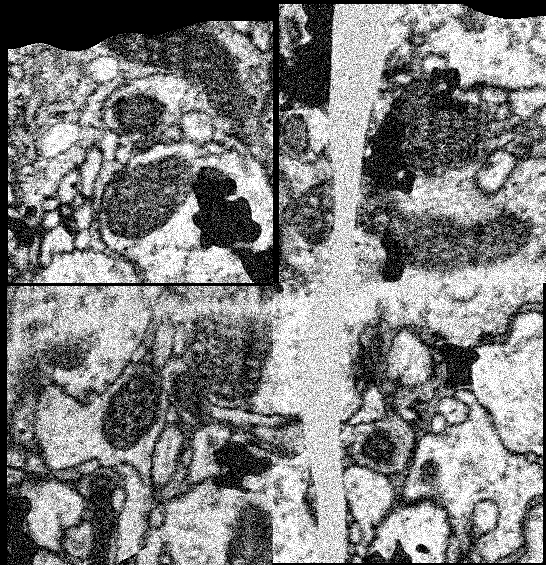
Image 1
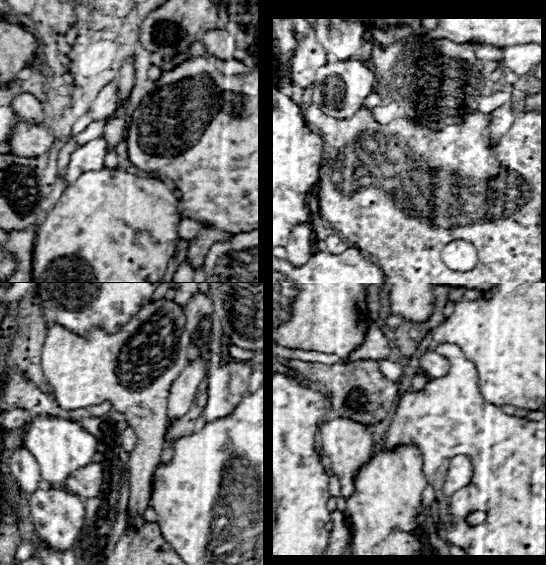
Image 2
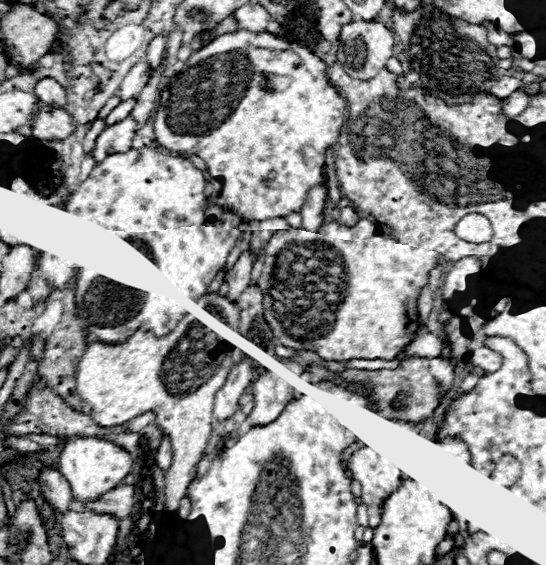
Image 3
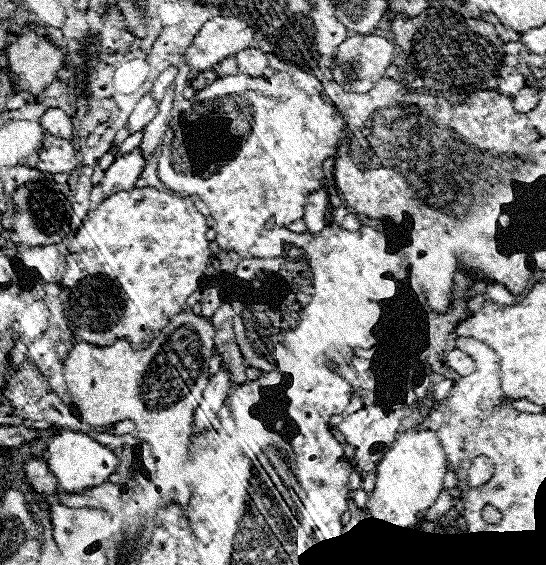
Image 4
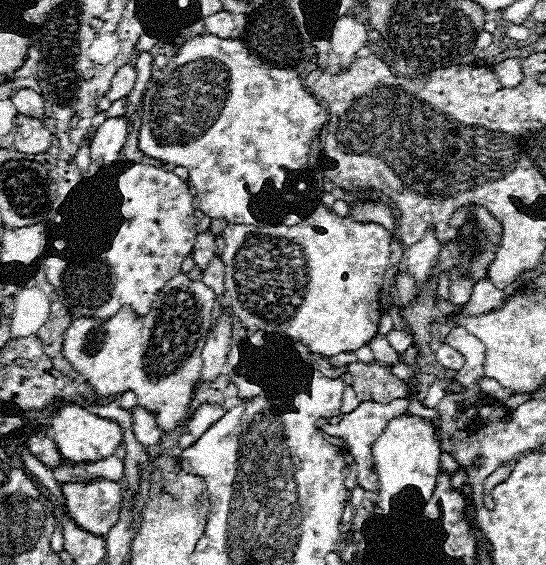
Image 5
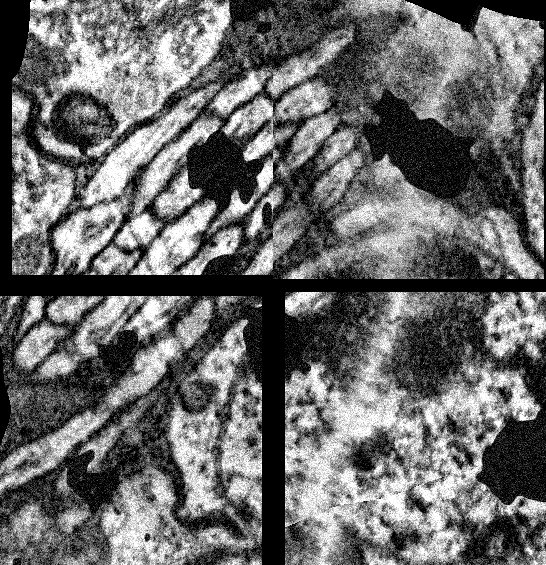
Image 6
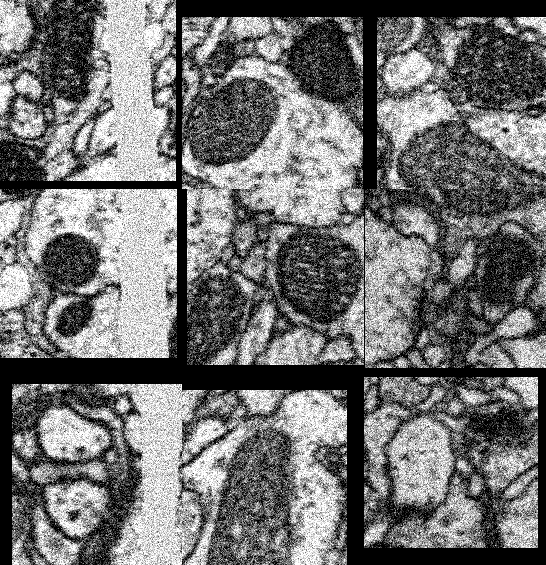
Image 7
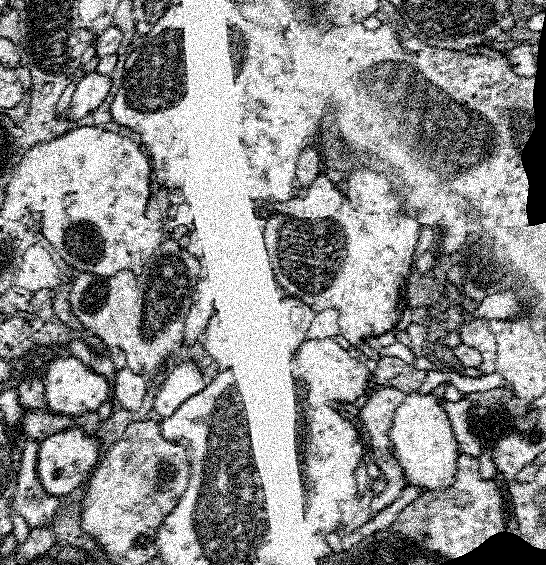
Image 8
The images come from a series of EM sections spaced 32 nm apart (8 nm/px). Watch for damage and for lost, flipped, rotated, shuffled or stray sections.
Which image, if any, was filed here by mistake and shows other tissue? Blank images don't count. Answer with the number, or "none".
6

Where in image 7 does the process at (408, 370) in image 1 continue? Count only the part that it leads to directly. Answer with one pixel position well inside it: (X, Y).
(458, 270)

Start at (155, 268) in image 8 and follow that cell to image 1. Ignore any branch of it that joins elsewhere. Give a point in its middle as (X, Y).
(120, 429)

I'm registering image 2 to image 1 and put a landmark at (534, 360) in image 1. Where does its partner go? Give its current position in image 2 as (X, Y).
(519, 314)

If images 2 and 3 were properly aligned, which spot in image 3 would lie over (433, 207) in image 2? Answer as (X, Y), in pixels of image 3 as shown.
(446, 183)

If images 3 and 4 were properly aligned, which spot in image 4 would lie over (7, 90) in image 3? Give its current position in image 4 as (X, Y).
(15, 123)

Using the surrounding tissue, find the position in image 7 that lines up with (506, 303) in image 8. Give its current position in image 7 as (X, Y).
(525, 323)

